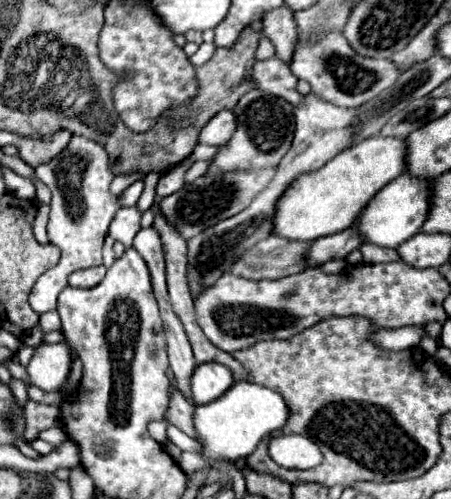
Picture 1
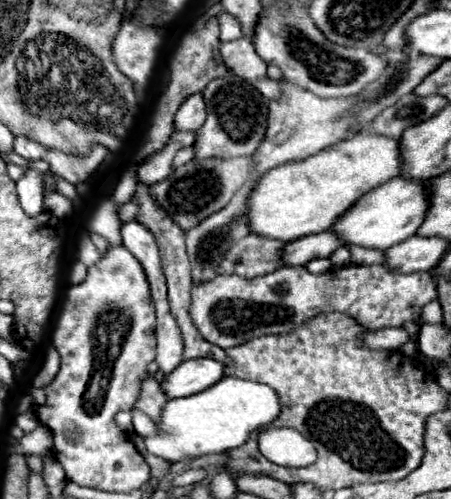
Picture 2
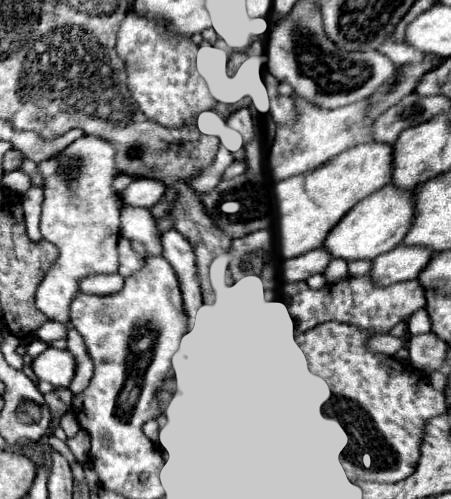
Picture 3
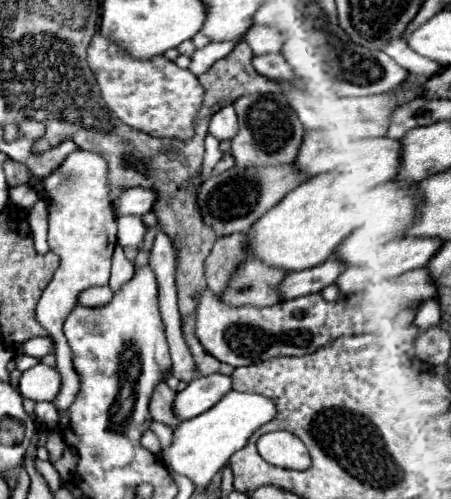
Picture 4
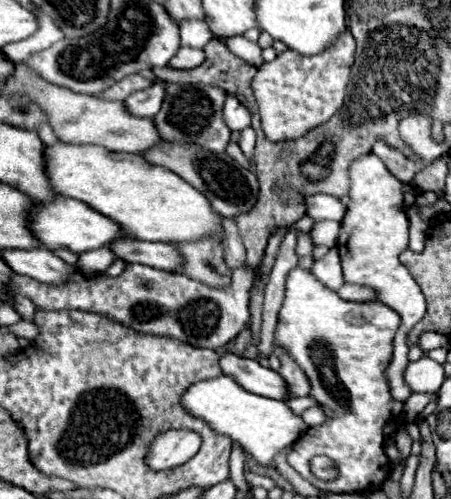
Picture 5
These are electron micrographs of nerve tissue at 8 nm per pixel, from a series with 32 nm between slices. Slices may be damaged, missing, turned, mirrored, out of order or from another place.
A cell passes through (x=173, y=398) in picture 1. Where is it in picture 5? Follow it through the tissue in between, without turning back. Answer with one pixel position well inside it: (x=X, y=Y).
(x=295, y=379)

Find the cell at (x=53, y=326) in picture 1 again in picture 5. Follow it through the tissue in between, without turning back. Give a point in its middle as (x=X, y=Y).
(x=427, y=341)

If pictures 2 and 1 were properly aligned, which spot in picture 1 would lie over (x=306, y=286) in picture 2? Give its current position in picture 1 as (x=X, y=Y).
(x=319, y=290)

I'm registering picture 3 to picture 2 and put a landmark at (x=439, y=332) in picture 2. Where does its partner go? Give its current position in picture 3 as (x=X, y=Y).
(x=427, y=339)

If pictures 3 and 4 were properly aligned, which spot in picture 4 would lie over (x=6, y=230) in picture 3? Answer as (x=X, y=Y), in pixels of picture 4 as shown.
(x=14, y=244)

